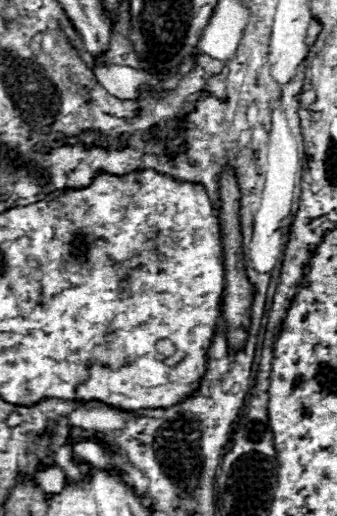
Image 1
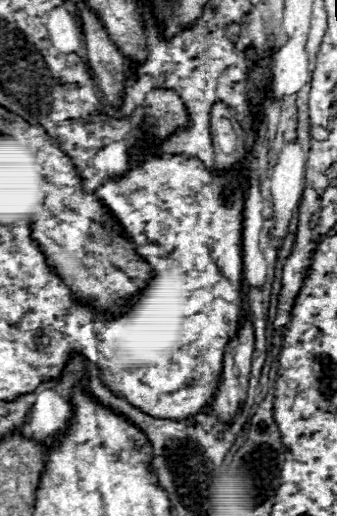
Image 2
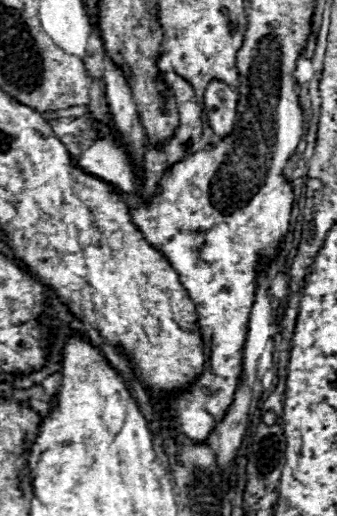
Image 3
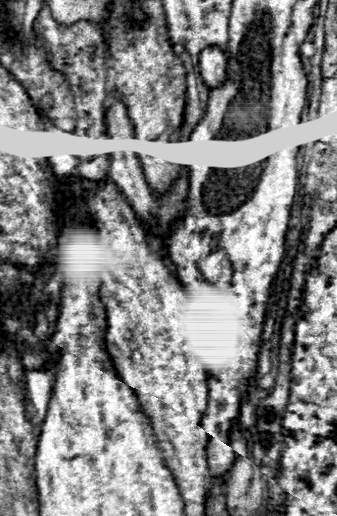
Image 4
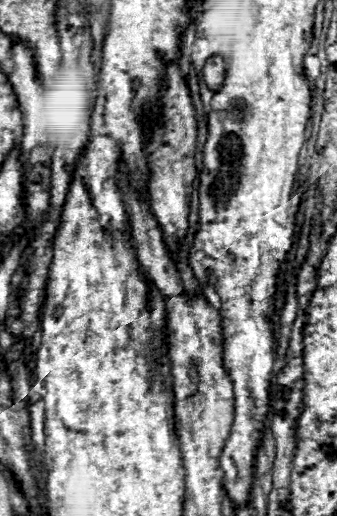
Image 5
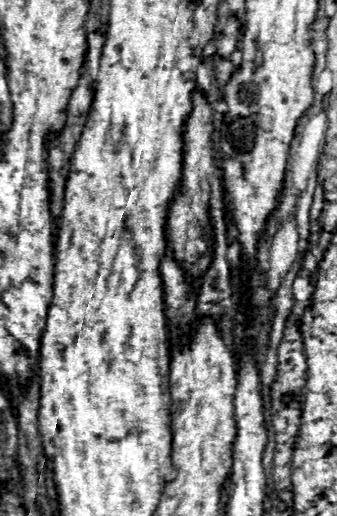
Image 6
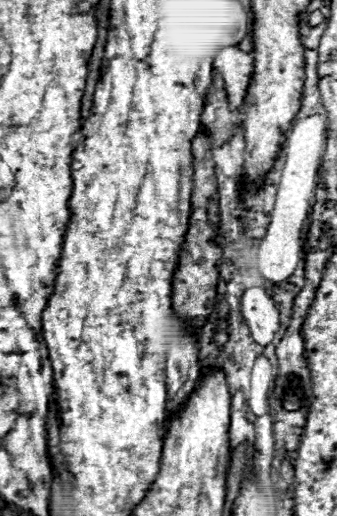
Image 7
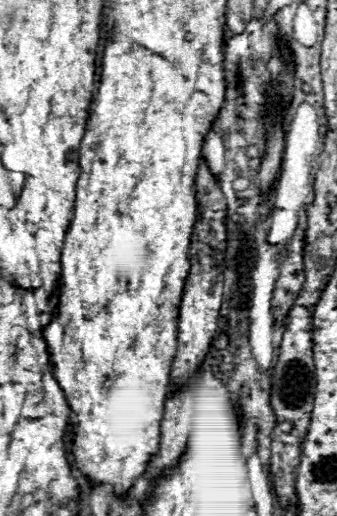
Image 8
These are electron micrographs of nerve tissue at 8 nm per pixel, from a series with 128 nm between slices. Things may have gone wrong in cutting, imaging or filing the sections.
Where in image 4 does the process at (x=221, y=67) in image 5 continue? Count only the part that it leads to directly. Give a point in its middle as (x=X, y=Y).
(x=213, y=62)

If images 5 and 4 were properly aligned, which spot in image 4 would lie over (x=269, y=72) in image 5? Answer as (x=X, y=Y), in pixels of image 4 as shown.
(x=269, y=49)

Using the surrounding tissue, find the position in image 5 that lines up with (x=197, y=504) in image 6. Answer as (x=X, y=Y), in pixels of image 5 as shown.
(x=200, y=508)

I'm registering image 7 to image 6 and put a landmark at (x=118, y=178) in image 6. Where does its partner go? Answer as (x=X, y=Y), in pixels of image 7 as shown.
(x=121, y=169)

